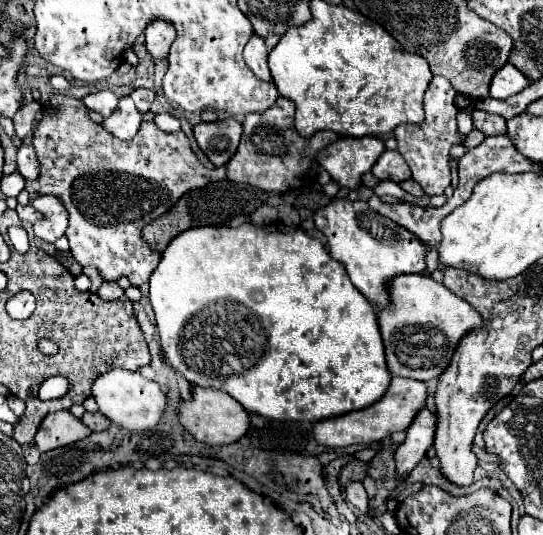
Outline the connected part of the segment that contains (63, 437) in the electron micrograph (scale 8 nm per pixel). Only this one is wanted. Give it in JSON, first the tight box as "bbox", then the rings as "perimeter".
{"bbox":[35,410,91,452],"perimeter":[[[59,410],[43,418],[35,434],[35,444],[41,452],[47,452],[47,450],[83,440],[89,434],[91,430],[79,418],[75,418],[69,410]]]}

